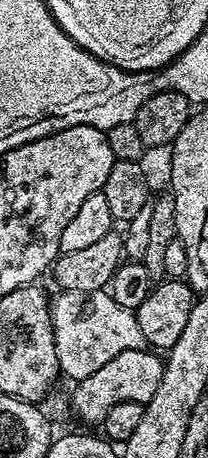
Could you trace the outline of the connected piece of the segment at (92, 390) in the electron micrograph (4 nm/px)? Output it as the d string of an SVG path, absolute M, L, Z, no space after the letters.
M148 347L123 350L115 354L115 358L107 362L107 366L99 366L95 374L87 374L87 378L72 385L73 412L79 419L86 420L89 424L100 425L107 410L111 410L111 406L119 406L119 402L149 404L151 398L155 398L155 390L159 390L159 382L163 382L164 369L164 359Z

